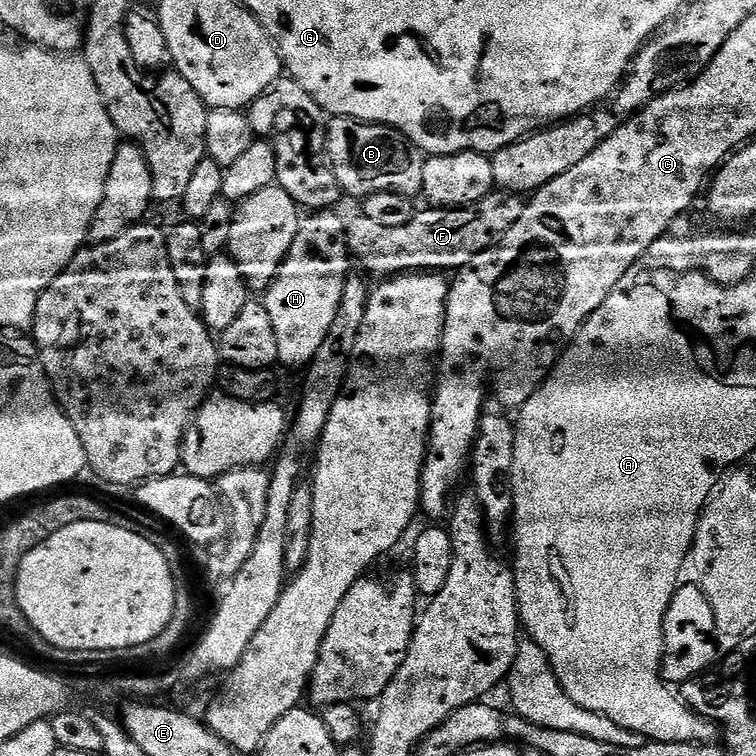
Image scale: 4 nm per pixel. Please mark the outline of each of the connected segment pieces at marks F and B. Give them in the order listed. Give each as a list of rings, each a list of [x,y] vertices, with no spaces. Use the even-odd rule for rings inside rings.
[[[494,190],[467,208],[434,208],[417,211],[406,226],[382,226],[362,214],[346,224],[348,250],[360,259],[365,273],[373,272],[376,278],[391,278],[409,272],[438,272],[452,274],[465,268],[487,248],[492,248],[522,218],[525,197],[518,192]]]
[[[336,118],[328,126],[328,162],[338,178],[345,197],[363,198],[379,192],[396,192],[416,198],[423,193],[422,170],[426,153],[397,128],[385,124],[368,124],[365,120]]]

